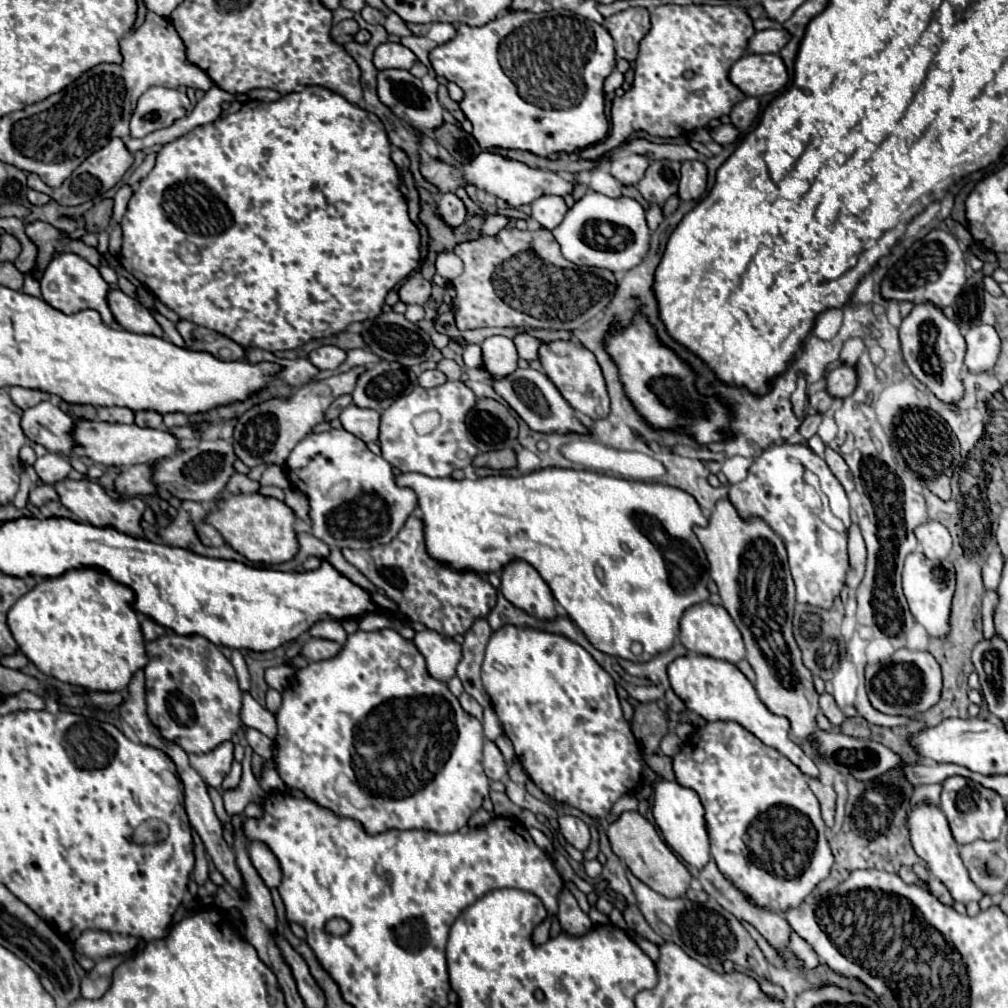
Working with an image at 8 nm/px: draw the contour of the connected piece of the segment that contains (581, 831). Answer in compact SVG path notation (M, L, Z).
M569 814L559 816L559 828L561 828L563 836L567 838L567 842L571 846L575 846L577 850L583 852L589 846L589 840L591 840L589 826L583 820L579 820L577 816L569 816Z

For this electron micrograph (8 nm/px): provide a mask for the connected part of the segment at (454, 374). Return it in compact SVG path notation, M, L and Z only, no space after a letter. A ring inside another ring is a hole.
M443 358L443 360L437 364L437 368L439 368L449 380L459 380L459 378L461 378L461 368L457 366L455 360L447 360L447 358Z

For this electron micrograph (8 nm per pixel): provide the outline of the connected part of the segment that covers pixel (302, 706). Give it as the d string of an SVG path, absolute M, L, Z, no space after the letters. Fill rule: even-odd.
M393 628L375 632L357 630L347 636L333 658L309 662L305 668L299 668L295 682L283 692L283 702L275 716L277 738L273 760L281 780L335 816L359 822L367 834L383 834L387 830L453 834L467 826L469 818L481 808L483 798L489 796L489 778L481 766L481 722L459 706L459 700L445 682L431 678L423 654ZM403 652L415 658L409 670L403 670L397 662ZM341 774L349 776L353 786L361 790L359 806L351 804L337 790L337 778Z

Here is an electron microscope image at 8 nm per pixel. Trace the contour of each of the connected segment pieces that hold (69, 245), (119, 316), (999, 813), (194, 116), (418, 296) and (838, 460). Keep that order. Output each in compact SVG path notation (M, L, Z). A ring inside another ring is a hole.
M33 222L25 226L27 236L37 244L39 248L39 258L37 258L37 268L43 270L49 260L61 252L75 252L81 258L89 260L93 266L99 266L99 252L91 246L85 246L81 240L69 240L67 236L63 236L57 228L45 224L45 222Z
M109 290L107 302L109 302L109 308L111 308L115 320L125 330L137 332L137 334L163 336L161 326L155 322L155 318L149 314L149 310L139 300L123 294L121 290Z
M963 776L947 778L943 782L939 806L949 820L949 828L957 844L971 844L975 840L997 840L1001 836L1001 828L1005 824L1003 798L997 792L983 788L981 784L969 778L963 778Z
M213 86L213 88L197 102L197 106L193 108L191 114L187 114L187 116L175 120L171 126L167 126L167 128L163 128L163 130L151 132L149 136L145 136L145 138L141 138L141 140L137 140L137 138L127 140L127 148L129 148L131 152L137 152L137 150L143 150L143 148L147 148L147 146L155 146L155 144L163 146L163 144L167 144L167 142L173 142L173 140L177 140L179 136L187 134L189 130L193 130L193 128L197 128L197 126L215 122L215 120L221 116L221 112L223 112L223 110L221 110L221 104L223 104L223 102L238 100L245 103L248 99L247 94L232 95L225 92L225 90L221 90L221 88L217 88L217 86Z
M405 282L399 290L399 298L405 302L405 304L425 304L431 296L431 282L429 282L429 288L425 288L427 282Z
M827 448L825 450L825 462L827 462L827 466L831 468L831 472L835 474L835 478L841 482L841 486L845 488L845 492L847 494L851 494L853 490L855 490L855 486L853 486L853 476L851 476L851 470L849 470L849 466L845 464L845 460L837 454L837 452L833 452L831 448Z

